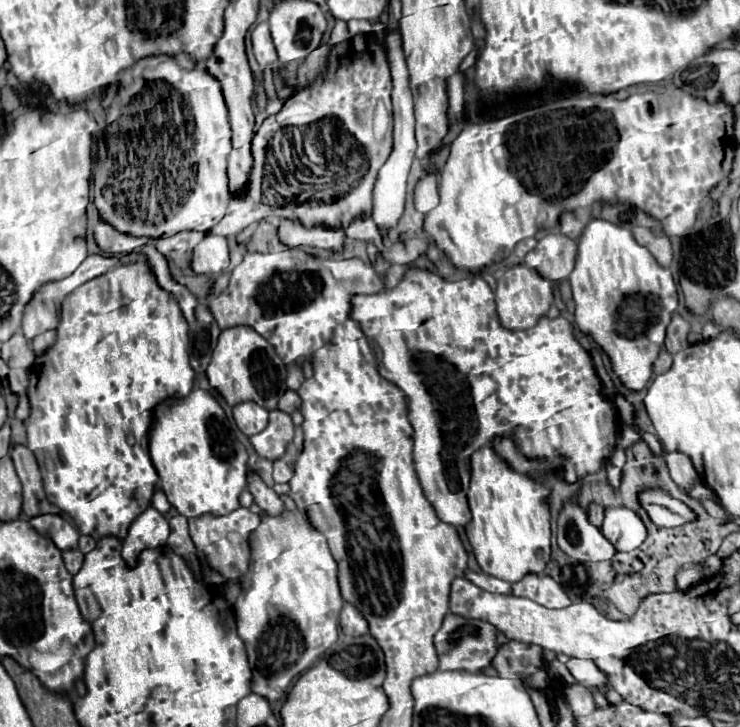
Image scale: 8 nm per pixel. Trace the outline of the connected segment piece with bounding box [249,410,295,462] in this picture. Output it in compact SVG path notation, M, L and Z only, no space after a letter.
M271 410L269 426L263 432L251 436L249 440L261 458L275 462L285 454L287 444L293 438L293 432L295 432L295 426L291 422L291 416L281 410Z

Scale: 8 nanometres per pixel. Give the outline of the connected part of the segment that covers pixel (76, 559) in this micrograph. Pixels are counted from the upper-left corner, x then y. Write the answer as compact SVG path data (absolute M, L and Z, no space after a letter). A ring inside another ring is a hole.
M67 550L67 552L63 552L63 560L65 560L65 566L67 566L67 570L75 576L79 570L81 570L81 566L83 566L83 554L79 552L79 550Z

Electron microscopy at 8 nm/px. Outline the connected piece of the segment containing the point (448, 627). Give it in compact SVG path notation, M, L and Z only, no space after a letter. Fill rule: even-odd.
M449 612L443 620L443 626L435 634L435 648L439 656L439 670L467 670L467 672L483 672L483 668L491 666L499 642L497 642L499 630L483 620L463 618L459 614Z

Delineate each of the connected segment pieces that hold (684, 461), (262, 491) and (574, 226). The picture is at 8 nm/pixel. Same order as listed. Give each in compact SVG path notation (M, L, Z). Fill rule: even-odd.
M667 452L665 460L667 460L667 468L669 468L673 482L681 490L689 490L693 486L693 482L697 480L697 472L695 472L689 456L683 452Z
M249 472L247 482L249 482L247 488L249 488L249 492L253 494L255 504L257 504L265 514L269 514L269 516L279 516L279 514L285 512L283 500L275 494L275 490L267 488L267 486L263 484L263 480L261 480L255 472Z
M563 212L563 214L561 214L561 218L559 218L559 228L561 228L561 232L563 232L565 236L569 236L569 238L573 238L573 240L577 240L579 234L583 232L583 224L581 224L581 220L577 220L577 216L575 216L573 212Z

